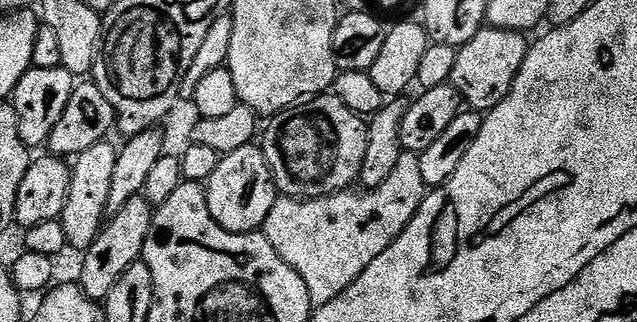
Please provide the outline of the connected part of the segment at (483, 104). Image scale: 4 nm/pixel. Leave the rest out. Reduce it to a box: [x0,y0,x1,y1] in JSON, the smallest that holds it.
[450,31,528,113]

